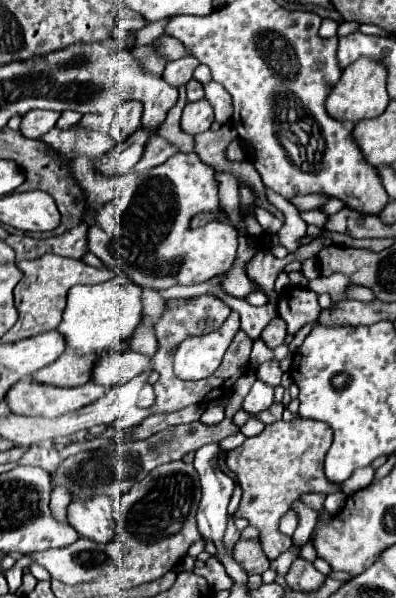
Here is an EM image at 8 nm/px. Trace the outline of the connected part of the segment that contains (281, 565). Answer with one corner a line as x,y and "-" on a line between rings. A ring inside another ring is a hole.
291,548
291,550
287,550
285,554
281,554
277,560
273,560
271,562
271,568
279,574
279,576
285,576
287,574
287,570
289,570
289,566
291,566
291,562
295,560
299,556
299,548

